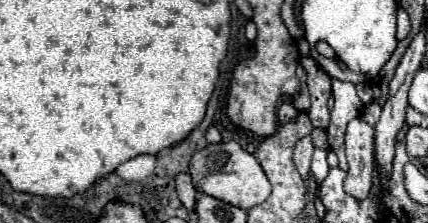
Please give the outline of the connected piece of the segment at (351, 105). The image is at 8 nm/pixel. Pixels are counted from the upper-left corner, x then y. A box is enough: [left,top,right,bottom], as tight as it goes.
[327,80,365,170]

